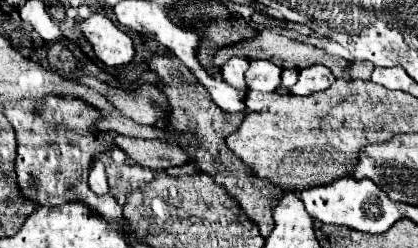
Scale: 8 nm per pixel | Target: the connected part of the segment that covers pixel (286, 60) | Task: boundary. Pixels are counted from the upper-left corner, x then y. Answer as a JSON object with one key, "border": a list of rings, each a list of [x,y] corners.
{"border":[[[267,28],[261,30],[253,40],[249,40],[249,42],[245,42],[245,44],[235,44],[235,46],[221,48],[221,50],[215,54],[213,62],[215,62],[215,66],[223,66],[223,64],[225,64],[229,58],[233,58],[233,56],[243,56],[243,58],[247,58],[247,60],[269,60],[269,62],[275,62],[279,68],[297,68],[297,70],[303,70],[303,68],[313,66],[313,64],[323,64],[323,66],[327,66],[327,68],[335,74],[335,78],[351,80],[351,76],[349,76],[349,66],[351,66],[351,62],[349,62],[349,60],[339,58],[339,56],[333,56],[333,54],[327,54],[327,52],[321,50],[321,48],[315,48],[315,46],[309,46],[309,44],[291,40],[291,38],[281,36],[281,34],[277,34],[277,32],[273,32],[273,30],[267,30]]]}

